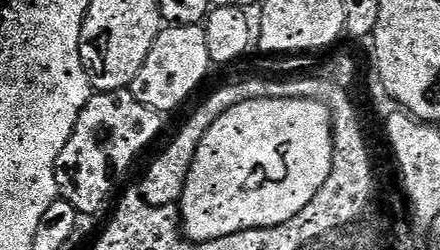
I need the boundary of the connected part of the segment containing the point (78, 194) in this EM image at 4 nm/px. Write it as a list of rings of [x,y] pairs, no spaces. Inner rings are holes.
[[[132,89],[102,90],[87,100],[79,120],[71,132],[71,140],[63,144],[55,164],[55,180],[60,201],[71,204],[78,215],[101,214],[121,177],[133,161],[152,144],[161,130],[162,115],[143,104]]]

